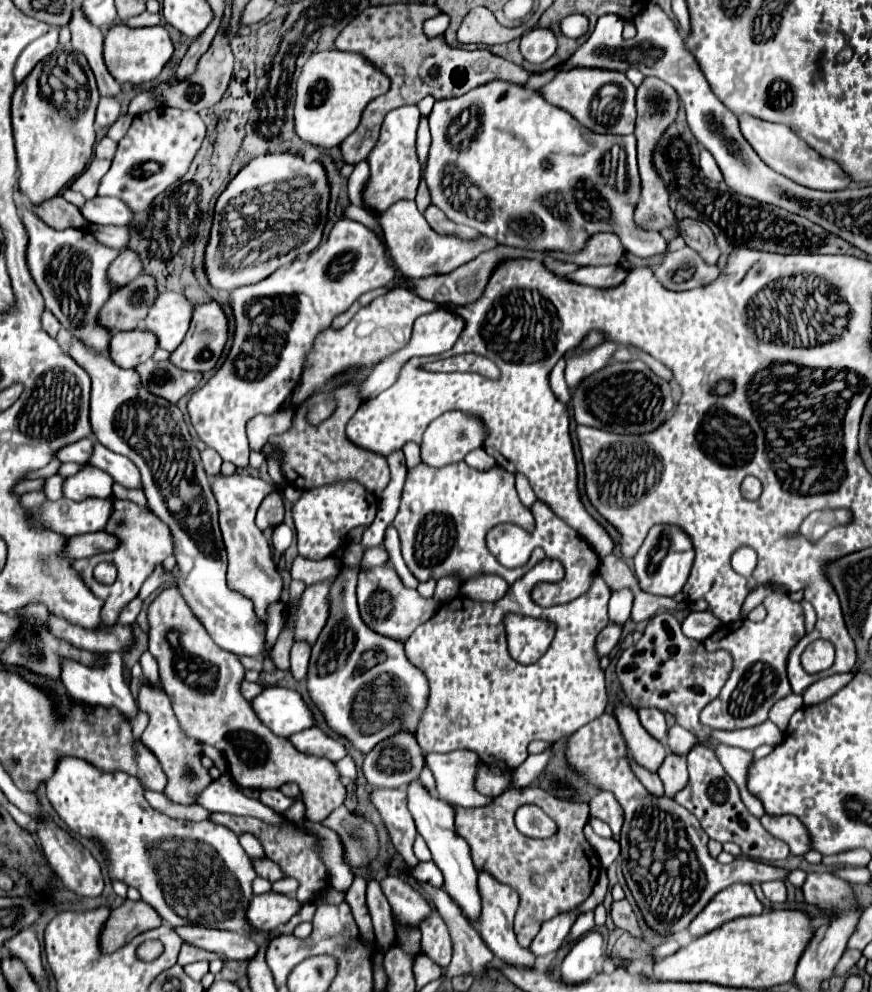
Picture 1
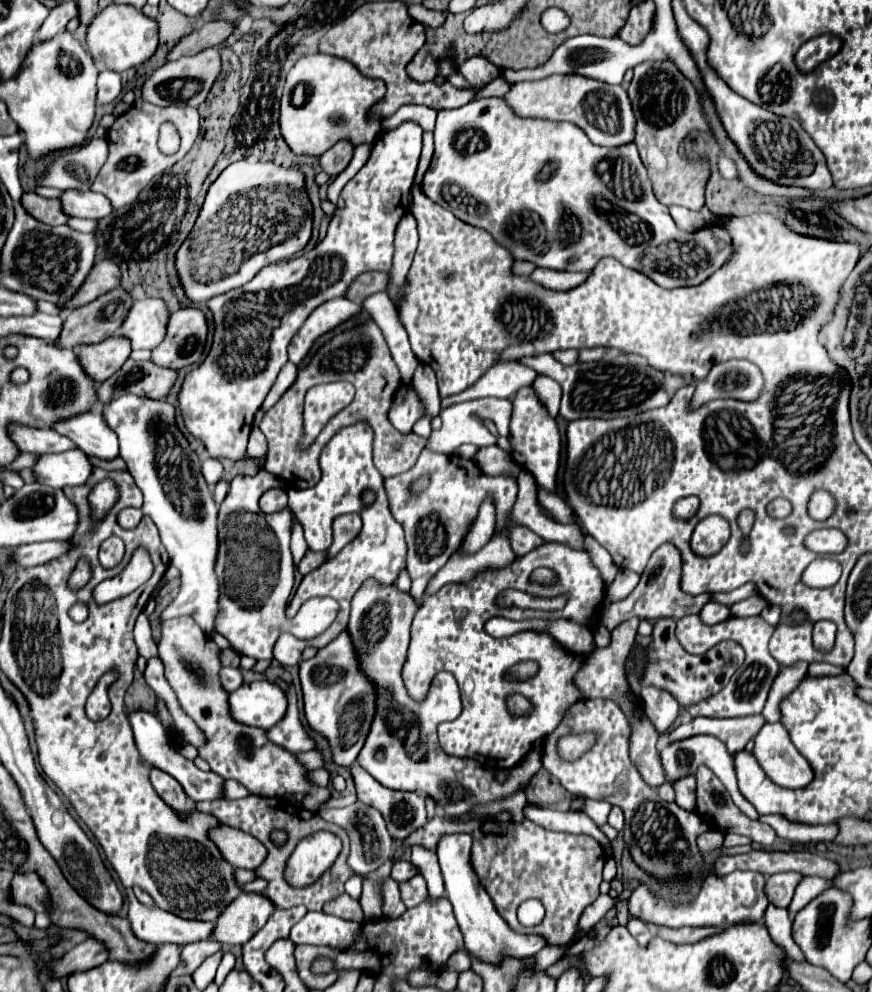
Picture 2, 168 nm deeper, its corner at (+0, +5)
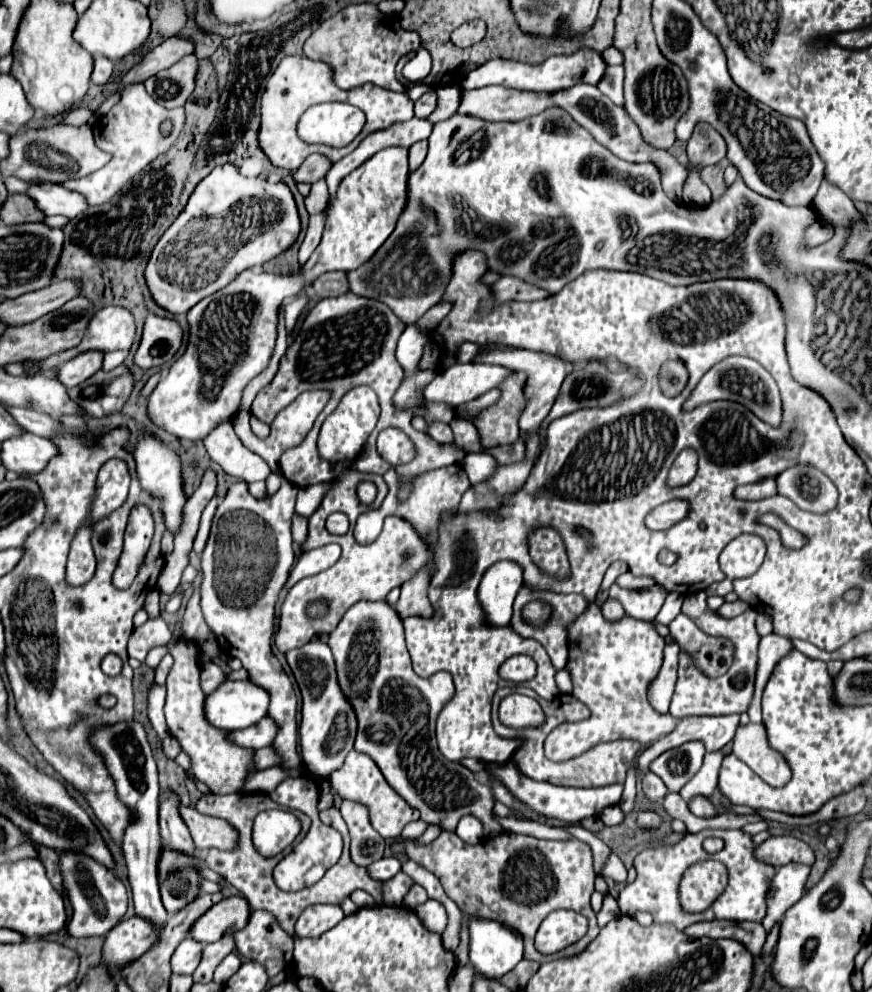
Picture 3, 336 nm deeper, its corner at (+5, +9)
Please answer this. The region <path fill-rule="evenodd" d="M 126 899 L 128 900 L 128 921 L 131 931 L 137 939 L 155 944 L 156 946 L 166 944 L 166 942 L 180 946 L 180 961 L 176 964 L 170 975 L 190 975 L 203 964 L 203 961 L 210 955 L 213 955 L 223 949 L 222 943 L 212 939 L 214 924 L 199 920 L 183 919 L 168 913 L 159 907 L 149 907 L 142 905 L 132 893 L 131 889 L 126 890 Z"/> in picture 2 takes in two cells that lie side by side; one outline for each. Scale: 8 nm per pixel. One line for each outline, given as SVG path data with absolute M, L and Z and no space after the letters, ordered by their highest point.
M131 889L126 890L126 899L129 904L128 921L131 931L143 942L156 946L169 942L183 948L195 941L212 938L213 923L183 919L159 907L142 905Z
M206 939L195 941L180 948L180 961L170 975L190 975L203 964L203 961L223 949L222 943Z

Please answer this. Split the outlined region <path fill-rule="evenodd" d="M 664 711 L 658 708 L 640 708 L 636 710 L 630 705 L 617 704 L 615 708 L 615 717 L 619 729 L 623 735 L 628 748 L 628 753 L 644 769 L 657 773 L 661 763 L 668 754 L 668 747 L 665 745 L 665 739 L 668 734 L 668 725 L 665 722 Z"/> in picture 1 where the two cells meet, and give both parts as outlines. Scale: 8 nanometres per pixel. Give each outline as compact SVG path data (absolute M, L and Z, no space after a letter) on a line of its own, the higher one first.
M617 704L615 717L628 748L628 753L644 769L657 773L668 754L665 742L659 741L640 723L637 710L630 705Z
M640 708L637 715L643 728L653 736L653 738L665 742L668 734L668 725L665 722L664 711L658 708Z

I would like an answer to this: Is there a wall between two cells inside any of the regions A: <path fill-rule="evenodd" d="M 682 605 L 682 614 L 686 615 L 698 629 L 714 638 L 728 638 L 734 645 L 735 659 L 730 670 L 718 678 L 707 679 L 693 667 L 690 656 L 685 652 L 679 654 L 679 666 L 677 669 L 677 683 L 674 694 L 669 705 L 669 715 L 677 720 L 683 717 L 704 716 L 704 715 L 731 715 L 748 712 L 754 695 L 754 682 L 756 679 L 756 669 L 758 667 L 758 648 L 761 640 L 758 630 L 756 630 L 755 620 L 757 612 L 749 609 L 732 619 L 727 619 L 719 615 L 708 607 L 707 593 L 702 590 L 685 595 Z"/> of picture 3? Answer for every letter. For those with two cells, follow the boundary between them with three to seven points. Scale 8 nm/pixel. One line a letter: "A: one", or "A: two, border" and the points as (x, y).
A: one

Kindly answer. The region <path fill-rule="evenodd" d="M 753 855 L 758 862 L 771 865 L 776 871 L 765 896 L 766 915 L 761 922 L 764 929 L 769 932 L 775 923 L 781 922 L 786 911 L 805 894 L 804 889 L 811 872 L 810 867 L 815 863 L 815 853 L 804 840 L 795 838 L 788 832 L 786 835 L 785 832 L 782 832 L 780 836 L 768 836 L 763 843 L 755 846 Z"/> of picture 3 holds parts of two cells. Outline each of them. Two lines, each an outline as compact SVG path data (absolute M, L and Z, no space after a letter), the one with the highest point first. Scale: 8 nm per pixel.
M782 832L780 836L768 836L763 843L755 846L753 855L758 862L774 868L787 863L803 863L812 867L815 863L815 853L811 846L788 832L786 835Z
M787 863L787 865L781 865L781 867L775 868L775 875L771 880L771 885L765 896L766 902L766 915L764 920L761 922L764 929L767 932L772 930L775 923L781 922L784 918L784 914L790 907L793 907L795 903L805 894L806 880L811 872L811 868L803 863Z

